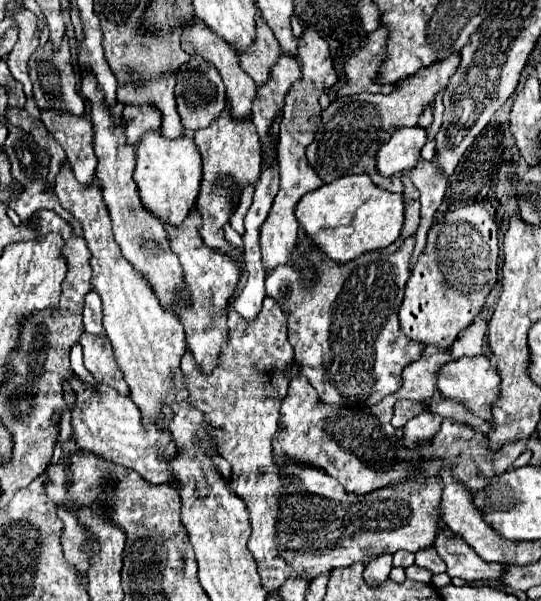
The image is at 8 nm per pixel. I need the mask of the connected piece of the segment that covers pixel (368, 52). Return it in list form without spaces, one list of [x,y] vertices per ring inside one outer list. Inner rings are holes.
[[[381,25],[377,31],[369,33],[365,47],[361,47],[345,63],[347,85],[337,89],[337,95],[355,95],[355,93],[391,93],[395,85],[381,85],[379,69],[387,59],[387,37],[389,29]]]

